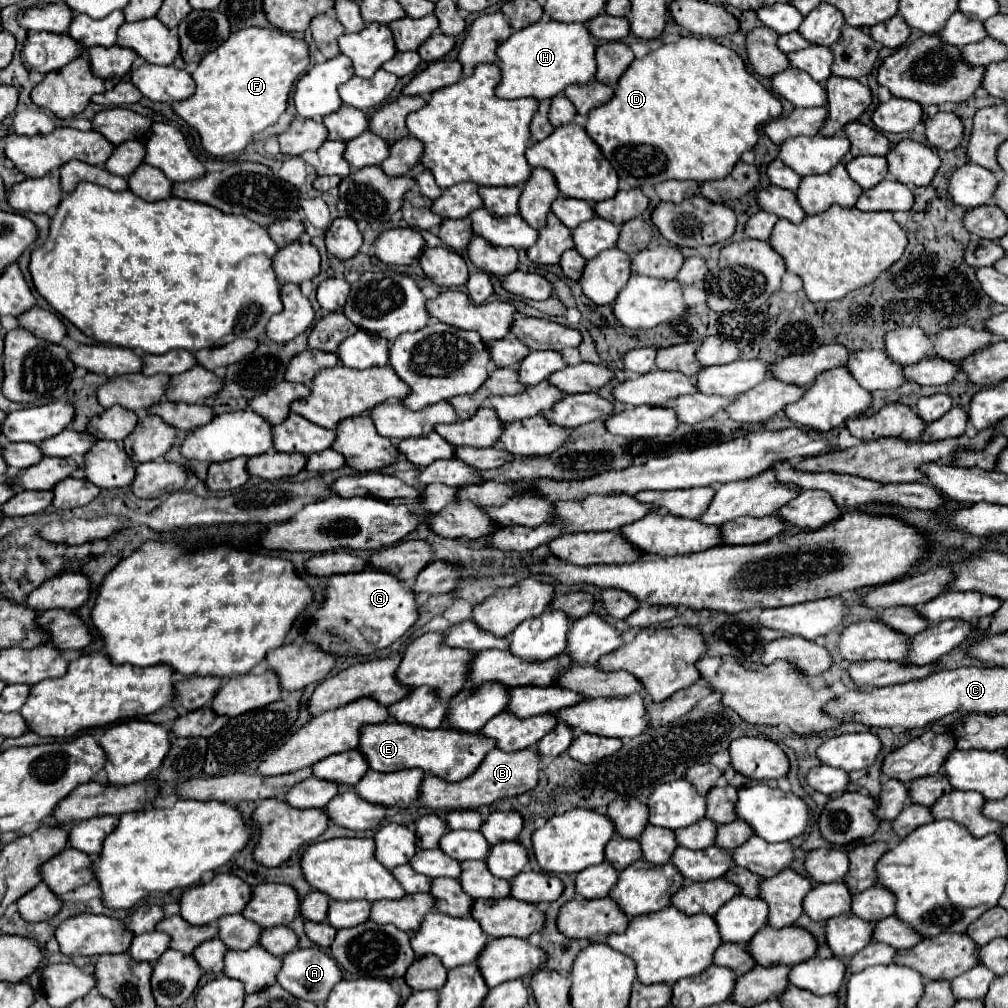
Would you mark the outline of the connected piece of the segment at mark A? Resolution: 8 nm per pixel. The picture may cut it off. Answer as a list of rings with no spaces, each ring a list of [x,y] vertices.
[[[296,948],[282,958],[276,980],[300,1000],[324,1002],[332,986],[342,980],[342,972],[336,960],[320,948]]]

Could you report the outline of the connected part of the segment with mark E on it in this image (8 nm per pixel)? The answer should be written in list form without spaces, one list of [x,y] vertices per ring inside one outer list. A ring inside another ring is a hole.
[[[384,722],[384,724],[368,724],[362,728],[358,750],[368,756],[368,764],[376,772],[396,772],[404,768],[422,768],[424,772],[436,774],[438,778],[458,782],[472,776],[486,754],[496,748],[496,740],[482,736],[480,732],[456,732],[454,728],[416,728],[412,724],[400,722]]]

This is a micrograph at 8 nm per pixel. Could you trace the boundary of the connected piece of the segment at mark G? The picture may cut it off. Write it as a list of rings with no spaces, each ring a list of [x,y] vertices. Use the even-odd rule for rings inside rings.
[[[370,568],[368,572],[330,576],[326,602],[316,612],[314,620],[308,624],[306,632],[300,638],[306,642],[316,642],[324,650],[336,650],[340,656],[346,656],[352,648],[356,648],[358,654],[372,654],[376,648],[386,648],[400,636],[404,636],[418,622],[418,618],[420,618],[418,594],[410,586],[404,586],[404,582],[394,574]]]

